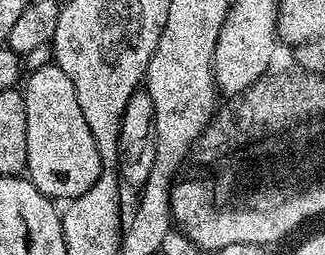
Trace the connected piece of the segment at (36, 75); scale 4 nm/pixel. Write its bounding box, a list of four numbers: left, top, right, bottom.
[22,63,102,203]

